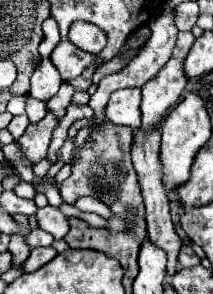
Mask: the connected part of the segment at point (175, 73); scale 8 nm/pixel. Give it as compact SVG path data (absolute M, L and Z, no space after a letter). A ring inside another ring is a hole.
M179 31L171 59L149 83L141 87L141 95L143 95L141 129L145 133L153 133L159 127L159 123L165 119L169 109L179 103L179 97L187 85L187 77L183 73L183 59L187 57L193 41L195 37L189 31Z

